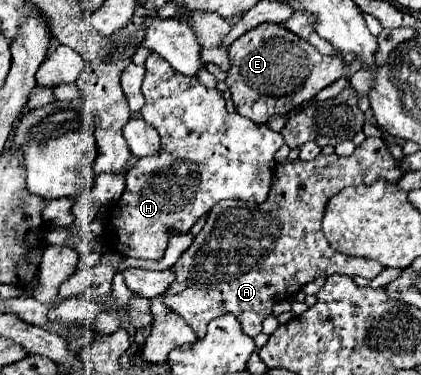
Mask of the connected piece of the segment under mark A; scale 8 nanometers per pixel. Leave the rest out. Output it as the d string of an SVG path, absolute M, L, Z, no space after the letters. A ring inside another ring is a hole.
M366 137L366 141L364 141L360 147L356 147L354 153L348 155L348 157L338 157L336 153L332 153L332 155L318 155L318 157L312 159L312 161L300 161L300 159L298 159L298 161L294 161L294 163L292 163L292 161L286 161L284 165L278 165L278 167L276 167L276 177L278 177L278 181L276 181L276 185L270 189L270 195L268 195L268 199L266 199L264 203L258 205L258 203L240 203L240 201L220 201L220 203L216 203L216 207L212 207L212 211L208 211L206 225L204 225L202 231L194 237L192 245L190 245L190 247L180 255L180 259L172 265L172 273L174 273L176 277L174 277L174 281L168 285L168 289L160 295L162 303L164 303L170 311L174 311L174 313L178 313L180 317L184 317L184 321L194 329L194 333L196 333L198 339L202 339L202 337L206 335L206 327L208 327L208 323L210 323L212 319L216 319L216 317L220 317L220 315L226 315L226 313L232 313L232 315L238 319L238 323L242 325L242 331L244 331L248 337L254 337L254 335L258 335L258 333L262 331L264 315L272 311L272 305L274 305L276 301L280 301L280 299L284 299L284 297L292 297L292 295L294 295L296 291L300 291L306 283L310 283L312 279L316 279L316 277L320 277L320 275L328 277L328 275L340 273L340 275L348 275L348 277L366 277L366 279L374 279L384 267L380 267L380 263L368 261L368 259L364 259L364 257L348 257L348 255L342 255L342 253L332 251L332 249L328 247L326 239L324 239L320 221L322 221L324 207L326 207L328 199L330 199L332 195L336 195L338 191L342 191L344 187L352 187L352 185L372 185L374 181L380 181L380 179L384 179L384 181L394 181L394 183L396 183L402 175L404 175L404 173L396 167L396 159L388 153L384 141L378 139L378 137Z

